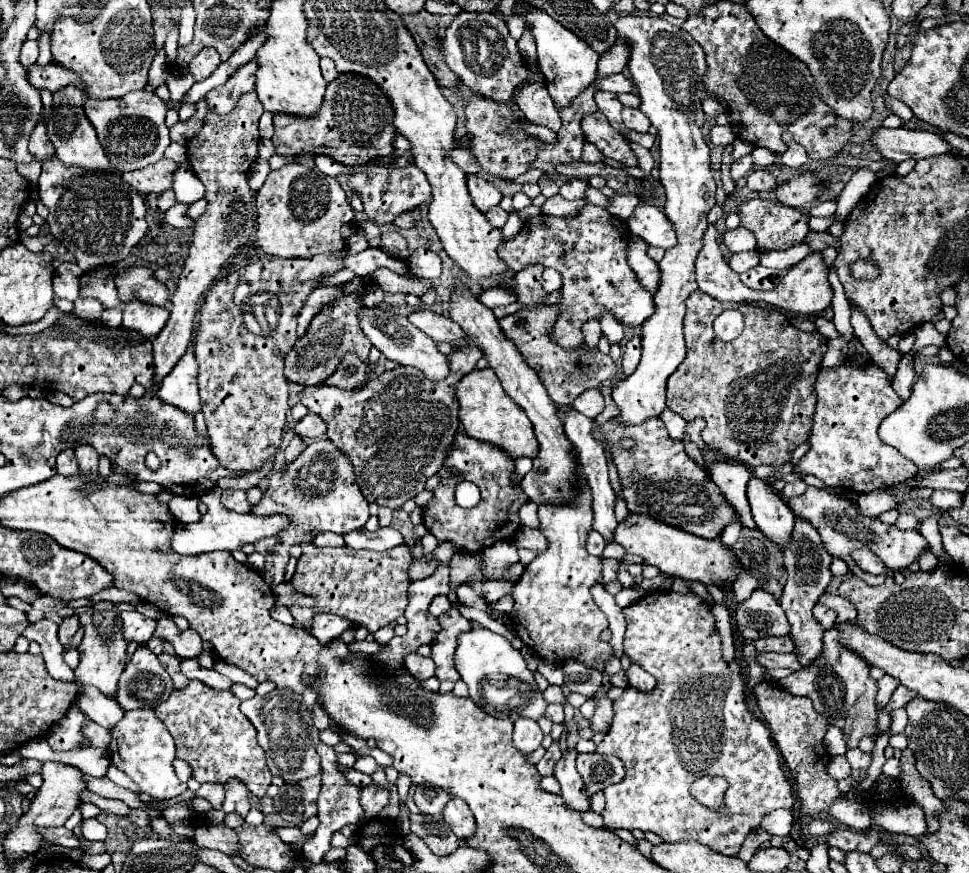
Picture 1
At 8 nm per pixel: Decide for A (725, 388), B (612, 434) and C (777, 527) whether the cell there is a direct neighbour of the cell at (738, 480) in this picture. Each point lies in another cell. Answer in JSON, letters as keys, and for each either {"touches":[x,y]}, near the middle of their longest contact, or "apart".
{"A":{"touches":[740,462]},"B":{"touches":[723,494]},"C":{"touches":[749,503]}}

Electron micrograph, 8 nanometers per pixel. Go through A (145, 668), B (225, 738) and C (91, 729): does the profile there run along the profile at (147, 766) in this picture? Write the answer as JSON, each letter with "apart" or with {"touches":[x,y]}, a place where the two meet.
{"A":{"touches":[140,707]},"B":{"touches":[167,730]},"C":{"touches":[110,739]}}

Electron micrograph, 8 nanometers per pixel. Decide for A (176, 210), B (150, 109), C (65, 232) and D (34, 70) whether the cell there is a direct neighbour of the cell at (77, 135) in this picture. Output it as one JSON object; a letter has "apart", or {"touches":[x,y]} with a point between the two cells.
{"A":"apart","B":{"touches":[96,134]},"C":{"touches":[80,166]},"D":{"touches":[69,84]}}

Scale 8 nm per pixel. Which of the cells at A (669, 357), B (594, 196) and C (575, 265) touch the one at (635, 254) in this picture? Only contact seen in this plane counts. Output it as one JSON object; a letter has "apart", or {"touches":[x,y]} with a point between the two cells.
{"A":{"touches":[659,279]},"B":"apart","C":{"touches":[635,272]}}

